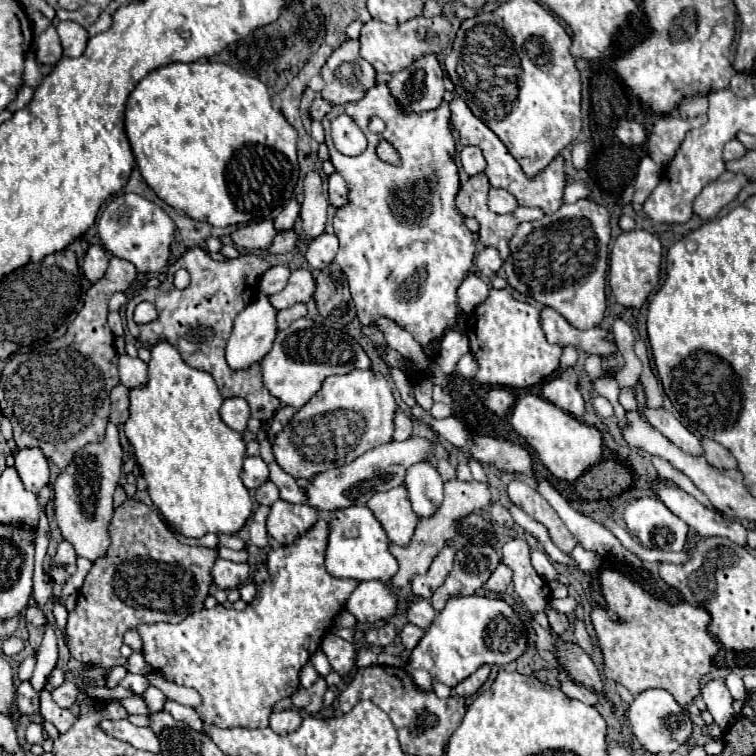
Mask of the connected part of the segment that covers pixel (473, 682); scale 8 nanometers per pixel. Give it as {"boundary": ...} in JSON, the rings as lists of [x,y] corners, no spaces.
{"boundary":[[[481,666],[477,672],[473,672],[469,678],[465,678],[463,682],[459,682],[455,686],[455,694],[463,696],[463,698],[471,698],[473,694],[477,694],[477,690],[485,684],[485,680],[489,678],[489,666]]]}

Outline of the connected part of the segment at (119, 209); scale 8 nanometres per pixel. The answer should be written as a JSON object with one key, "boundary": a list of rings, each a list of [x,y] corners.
{"boundary":[[[121,194],[113,198],[97,224],[101,244],[105,250],[109,250],[113,256],[129,260],[135,264],[135,268],[145,272],[161,272],[167,266],[169,260],[169,246],[175,240],[175,224],[173,220],[153,202],[145,200],[139,194]]]}

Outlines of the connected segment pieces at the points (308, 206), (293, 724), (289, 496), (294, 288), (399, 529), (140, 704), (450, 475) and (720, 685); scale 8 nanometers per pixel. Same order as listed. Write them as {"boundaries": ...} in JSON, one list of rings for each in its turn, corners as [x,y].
{"boundaries":[[[[317,170],[307,172],[303,182],[303,204],[301,204],[301,236],[313,240],[325,232],[327,220],[327,196],[323,194],[323,180]]],[[[281,710],[281,712],[271,712],[269,718],[269,728],[277,734],[289,734],[297,730],[301,724],[301,716],[297,710]]],[[[271,462],[271,464],[269,464],[269,470],[271,470],[269,480],[275,482],[275,486],[279,488],[281,500],[293,502],[293,504],[305,502],[305,494],[303,494],[303,490],[299,488],[299,484],[297,484],[297,480],[295,480],[293,476],[289,476],[277,462]]],[[[297,268],[291,272],[291,278],[287,286],[279,292],[269,296],[269,302],[273,304],[275,310],[289,308],[297,302],[309,302],[315,292],[315,280],[307,268]]],[[[405,486],[391,488],[389,492],[377,492],[367,508],[375,514],[375,518],[385,528],[389,540],[399,546],[409,546],[419,516],[413,512],[409,504],[409,494]]],[[[131,696],[131,698],[123,698],[121,704],[127,708],[129,714],[139,714],[139,716],[149,716],[149,708],[147,704],[139,698],[139,696]]],[[[441,458],[441,460],[437,462],[437,470],[439,470],[443,482],[449,482],[449,480],[455,480],[455,478],[457,478],[457,474],[455,474],[455,466],[453,466],[447,458]]],[[[721,678],[709,680],[703,686],[701,696],[703,696],[713,720],[721,726],[721,730],[727,730],[729,724],[735,720],[735,710],[733,710],[733,698],[725,686],[725,680],[721,680]]]]}

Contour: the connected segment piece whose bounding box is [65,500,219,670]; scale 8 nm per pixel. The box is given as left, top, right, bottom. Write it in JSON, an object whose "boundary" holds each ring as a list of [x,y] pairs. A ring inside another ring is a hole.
{"boundary":[[[127,500],[115,510],[109,524],[109,540],[111,544],[107,548],[107,554],[93,562],[93,568],[89,570],[85,584],[77,594],[77,606],[73,612],[69,612],[65,626],[65,642],[71,658],[81,664],[101,664],[107,670],[115,666],[125,666],[125,658],[121,656],[121,644],[127,630],[137,630],[141,624],[157,622],[177,624],[185,620],[185,616],[199,612],[213,584],[211,568],[219,558],[217,548],[185,546],[177,542],[159,512],[139,500]]]}

